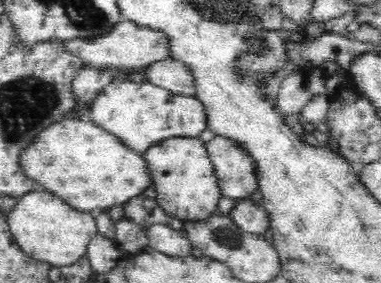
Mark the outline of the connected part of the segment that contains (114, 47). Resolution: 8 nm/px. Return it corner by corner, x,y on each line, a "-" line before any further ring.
122,20
108,34
94,40
72,39
61,41
66,52
85,62
86,66
96,69
112,68
114,70
144,71
152,64
173,59
171,40
166,33
152,27

